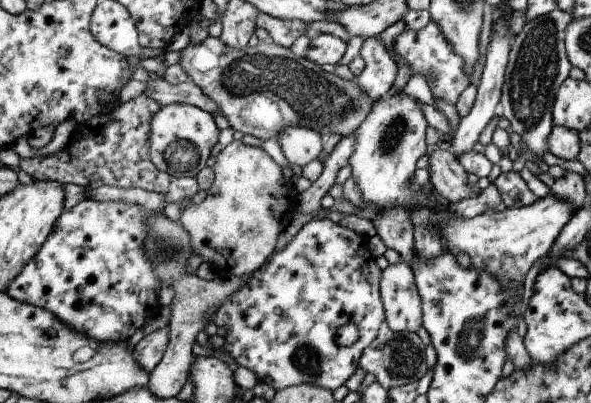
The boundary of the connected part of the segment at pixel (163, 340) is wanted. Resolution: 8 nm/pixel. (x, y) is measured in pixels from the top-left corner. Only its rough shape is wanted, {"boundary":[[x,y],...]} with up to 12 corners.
{"boundary":[[170,328],[144,336],[133,354],[151,372],[169,344]]}

